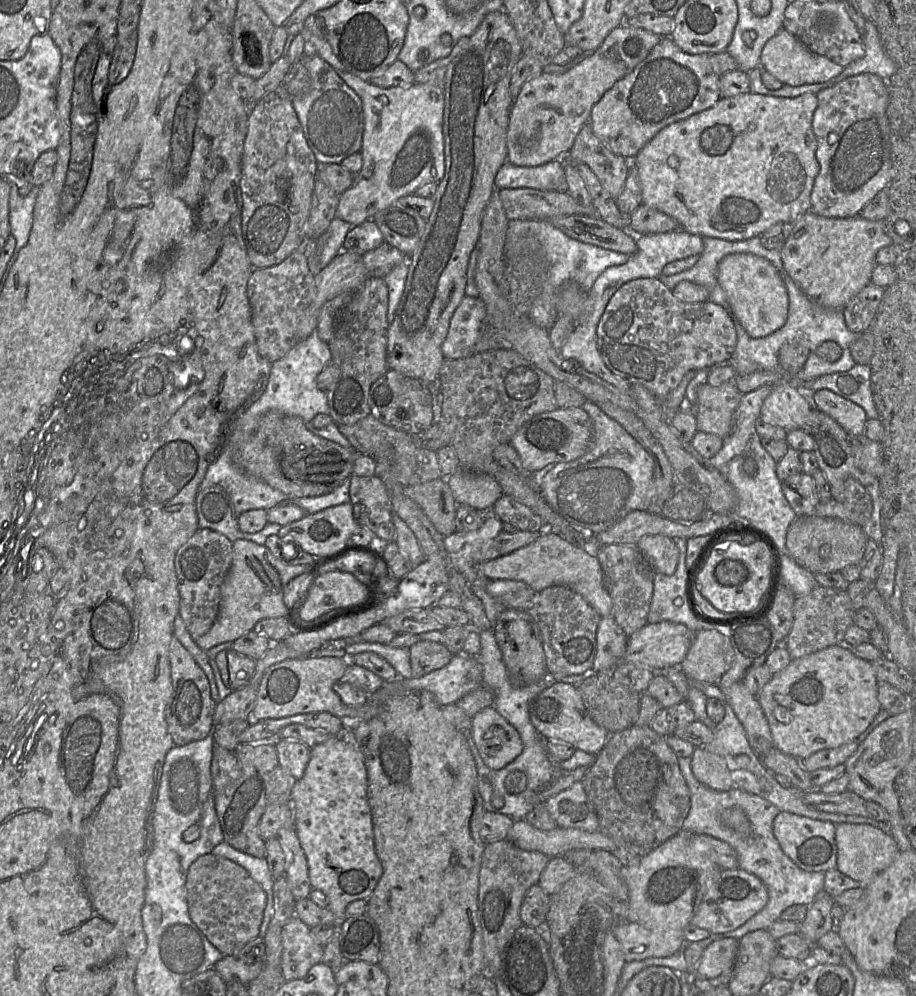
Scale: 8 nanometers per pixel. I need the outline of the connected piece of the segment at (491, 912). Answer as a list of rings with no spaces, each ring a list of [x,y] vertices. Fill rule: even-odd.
[[[508,839],[485,845],[479,873],[479,921],[483,941],[483,970],[489,977],[501,978],[501,962],[507,944],[523,924],[520,908],[530,887],[538,883],[550,858],[538,851],[524,850]]]

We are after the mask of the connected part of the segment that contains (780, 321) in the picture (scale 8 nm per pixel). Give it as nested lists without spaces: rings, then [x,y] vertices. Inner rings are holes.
[[[749,253],[727,255],[719,263],[717,281],[733,314],[751,338],[770,335],[786,323],[787,288],[780,272],[766,258]]]

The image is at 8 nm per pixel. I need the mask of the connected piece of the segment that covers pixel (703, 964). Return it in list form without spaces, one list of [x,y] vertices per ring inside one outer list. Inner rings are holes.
[[[730,937],[713,941],[705,948],[695,972],[692,973],[699,978],[710,979],[732,969],[738,944],[739,940]]]

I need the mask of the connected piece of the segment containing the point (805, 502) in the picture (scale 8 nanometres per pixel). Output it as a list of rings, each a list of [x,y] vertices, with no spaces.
[[[802,472],[782,482],[783,493],[797,516],[813,514],[821,502],[813,477]]]

